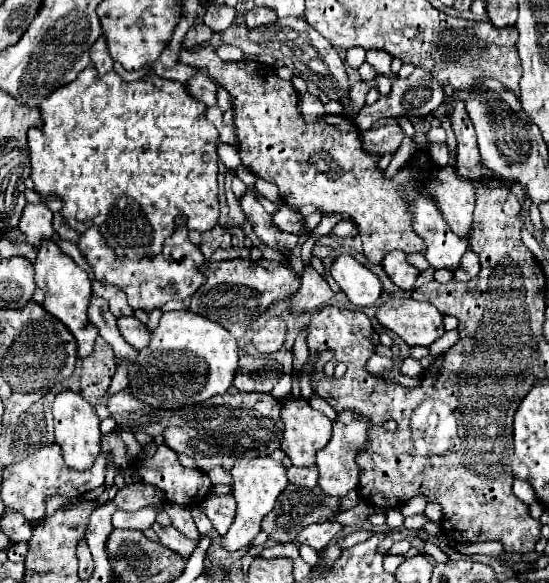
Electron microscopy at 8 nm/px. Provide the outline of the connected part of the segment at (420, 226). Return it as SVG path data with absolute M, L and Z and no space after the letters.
M409 193L409 199L413 201L411 209L415 215L415 229L417 233L421 233L421 239L427 245L425 259L435 269L459 269L459 261L467 251L469 243L457 237L455 233L449 233L447 225L441 221L441 215L437 213L437 207L429 199L415 197L413 193Z

